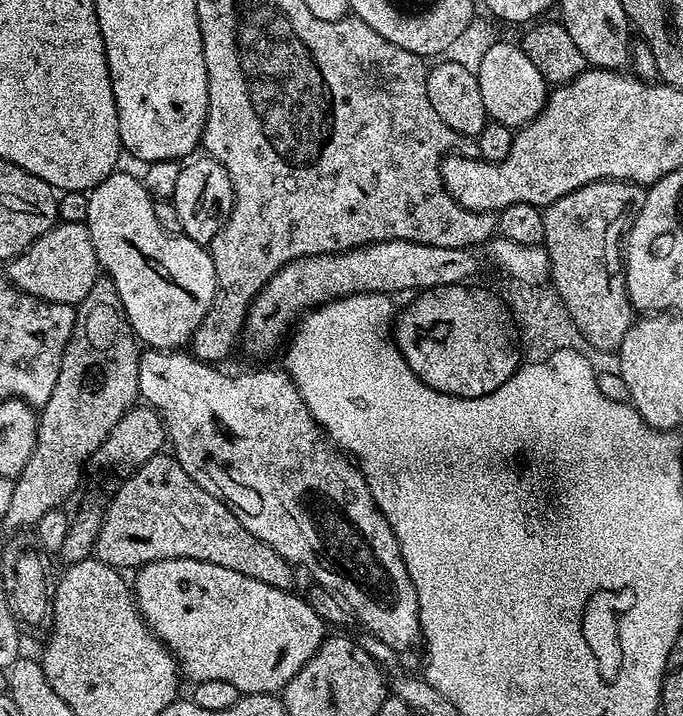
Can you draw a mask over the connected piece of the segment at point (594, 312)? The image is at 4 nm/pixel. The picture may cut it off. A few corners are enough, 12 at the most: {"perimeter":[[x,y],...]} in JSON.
{"perimeter":[[590,182],[543,209],[551,287],[581,341],[634,321],[622,241],[644,201]]}

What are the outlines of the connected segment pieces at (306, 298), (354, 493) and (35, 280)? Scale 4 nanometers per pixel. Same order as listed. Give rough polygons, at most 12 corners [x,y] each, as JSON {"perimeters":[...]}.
{"perimeters":[[[385,240],[303,256],[252,299],[242,348],[268,356],[305,314],[357,292],[465,283],[471,249]],[[140,352],[139,399],[250,534],[388,648],[418,594],[287,372]],[[57,223],[7,261],[15,288],[79,305],[98,279],[87,223]]]}

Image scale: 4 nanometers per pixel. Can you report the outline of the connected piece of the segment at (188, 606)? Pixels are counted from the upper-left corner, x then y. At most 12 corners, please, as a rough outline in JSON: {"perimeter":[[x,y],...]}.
{"perimeter":[[190,557],[136,574],[193,685],[279,693],[326,639],[303,595]]}

